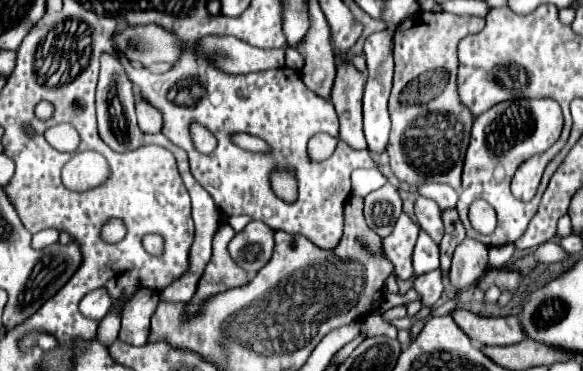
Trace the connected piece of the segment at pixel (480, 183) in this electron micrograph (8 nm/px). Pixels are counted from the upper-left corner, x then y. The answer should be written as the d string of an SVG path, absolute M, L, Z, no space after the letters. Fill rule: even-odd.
M513 99L503 101L481 113L471 129L471 143L465 155L463 165L463 189L457 201L457 213L461 223L465 225L467 237L485 243L487 247L515 243L527 229L531 217L537 211L545 185L539 187L537 195L529 203L513 203L513 195L509 191L509 183L517 167L529 157L547 151L561 135L563 115L561 107L553 99ZM477 199L487 201L497 211L497 229L491 235L477 235L467 219L469 205Z

